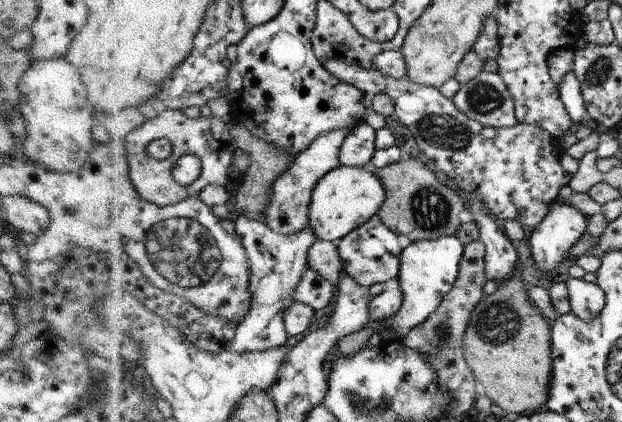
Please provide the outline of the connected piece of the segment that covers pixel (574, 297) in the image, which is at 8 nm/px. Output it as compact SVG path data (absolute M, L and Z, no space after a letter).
M569 277L565 281L568 292L568 301L572 313L581 320L592 321L602 310L605 304L603 291L585 279Z

